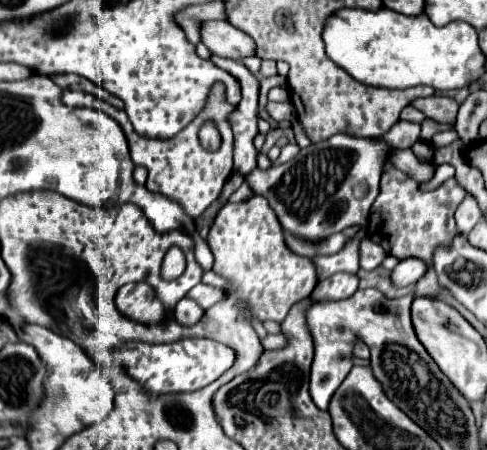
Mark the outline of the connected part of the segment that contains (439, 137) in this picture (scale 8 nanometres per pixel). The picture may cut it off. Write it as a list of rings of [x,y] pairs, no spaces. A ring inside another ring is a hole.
[[[451,129],[451,131],[443,131],[443,133],[433,135],[431,143],[433,143],[433,145],[437,145],[437,147],[443,147],[443,145],[449,145],[451,141],[455,141],[455,139],[457,139],[457,131],[455,131],[455,129]]]

